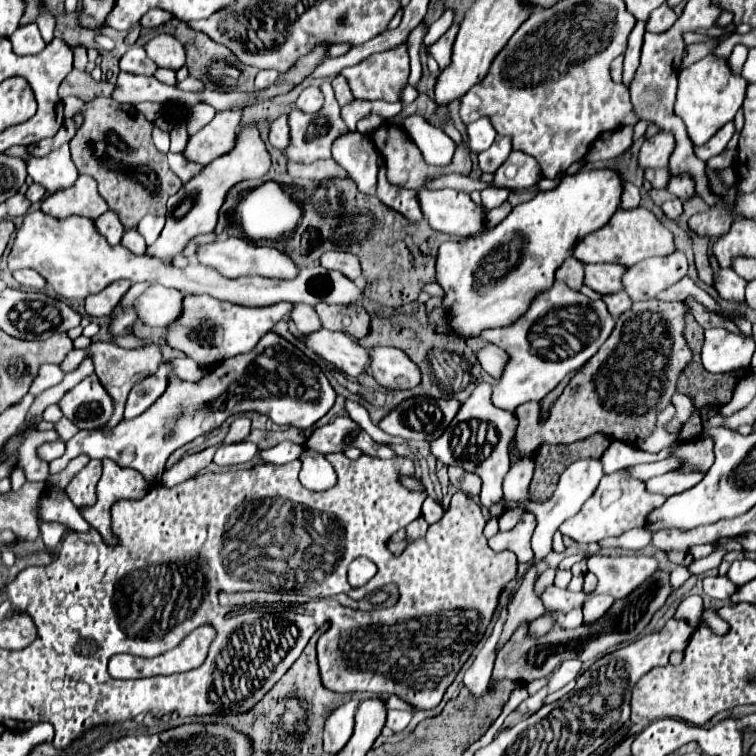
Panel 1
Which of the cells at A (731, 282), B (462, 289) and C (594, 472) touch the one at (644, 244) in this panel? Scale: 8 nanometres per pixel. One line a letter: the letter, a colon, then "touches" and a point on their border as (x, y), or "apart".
A: apart
B: touches (594, 230)
C: apart

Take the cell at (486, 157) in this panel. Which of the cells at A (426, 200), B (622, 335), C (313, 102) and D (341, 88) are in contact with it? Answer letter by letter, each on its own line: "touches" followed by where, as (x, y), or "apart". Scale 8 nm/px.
A: apart
B: apart
C: apart
D: apart

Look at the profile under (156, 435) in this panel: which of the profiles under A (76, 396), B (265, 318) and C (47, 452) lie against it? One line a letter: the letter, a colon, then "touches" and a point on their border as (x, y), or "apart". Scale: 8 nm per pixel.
A: touches (93, 429)
B: touches (244, 352)
C: touches (61, 455)

